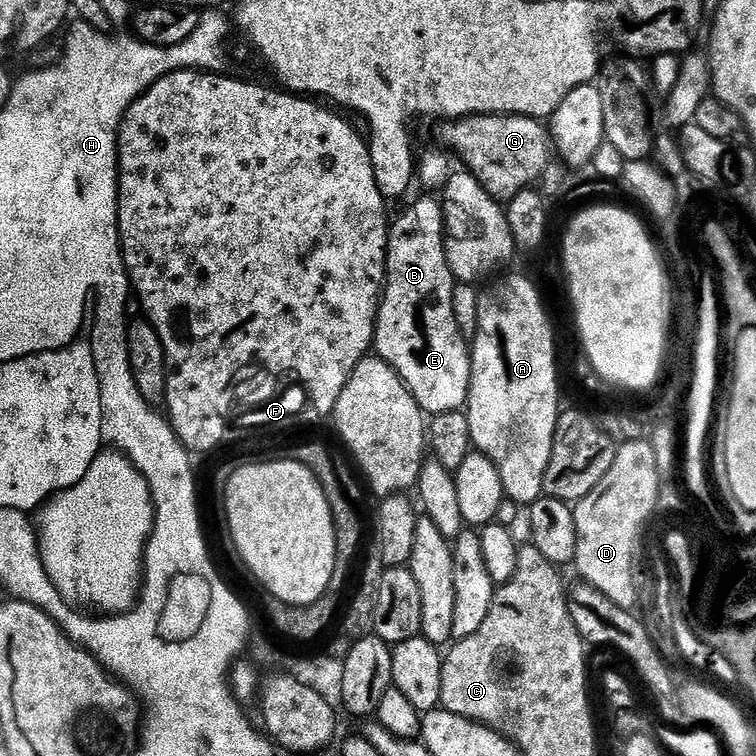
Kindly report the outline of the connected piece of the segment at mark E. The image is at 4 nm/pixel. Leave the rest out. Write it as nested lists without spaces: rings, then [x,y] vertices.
[[[452,271],[440,274],[436,292],[428,292],[428,304],[434,302],[436,306],[432,308],[436,310],[400,308],[392,300],[380,300],[377,305],[372,343],[375,353],[395,369],[420,408],[430,416],[459,411],[468,398],[472,372],[470,348],[456,338],[461,331],[456,320],[450,320],[453,310],[444,310],[446,300],[452,299],[455,285]]]

